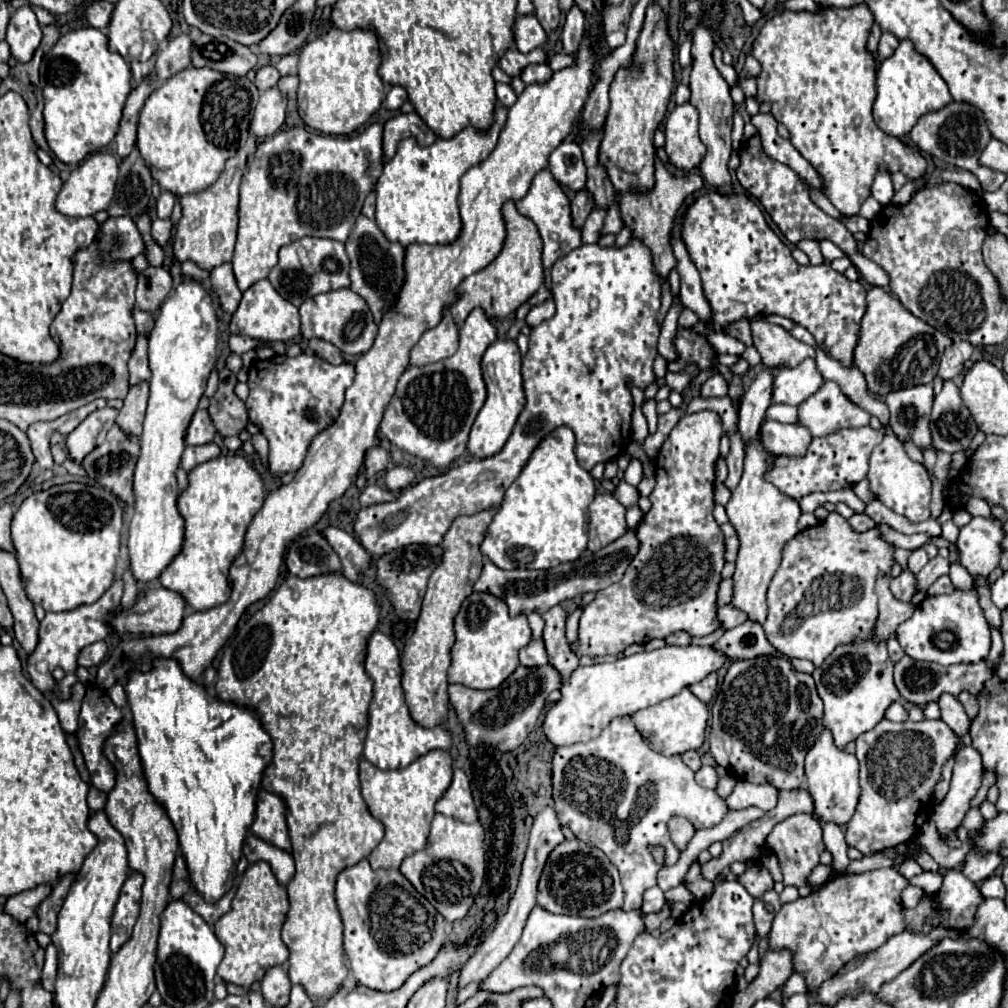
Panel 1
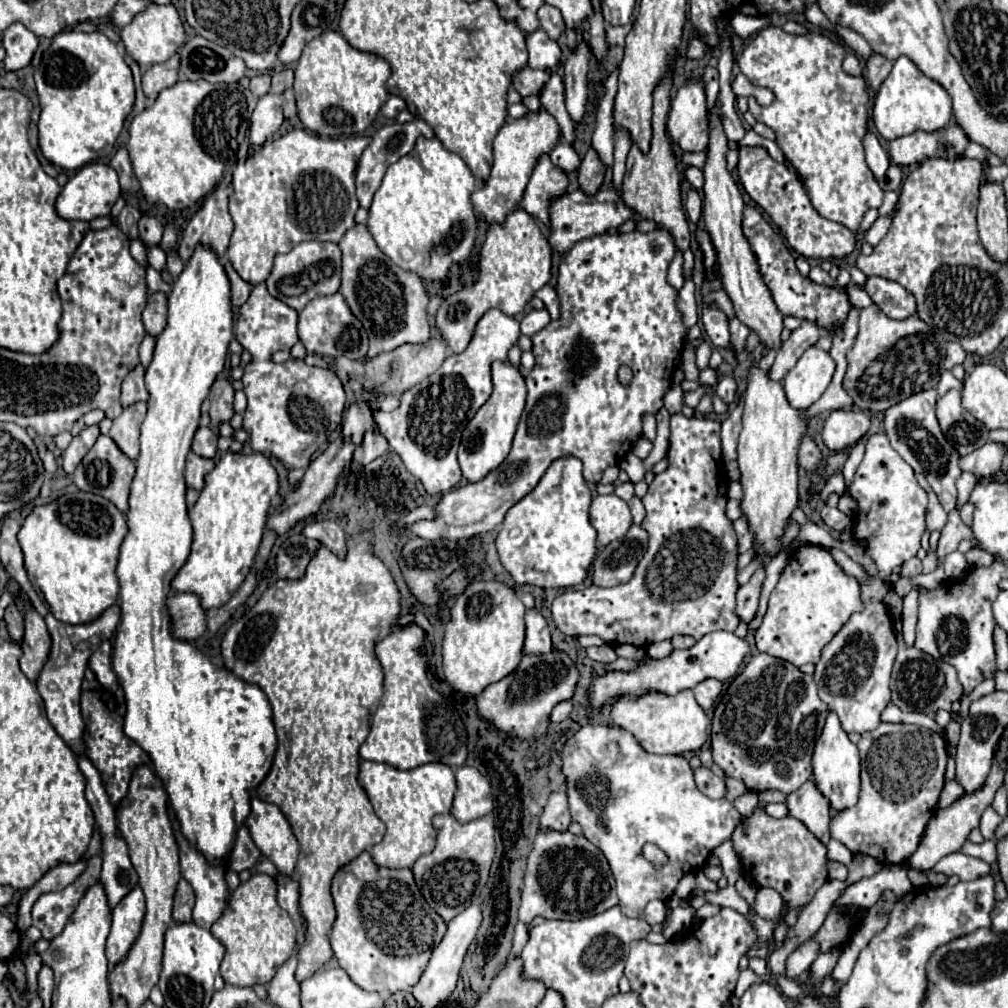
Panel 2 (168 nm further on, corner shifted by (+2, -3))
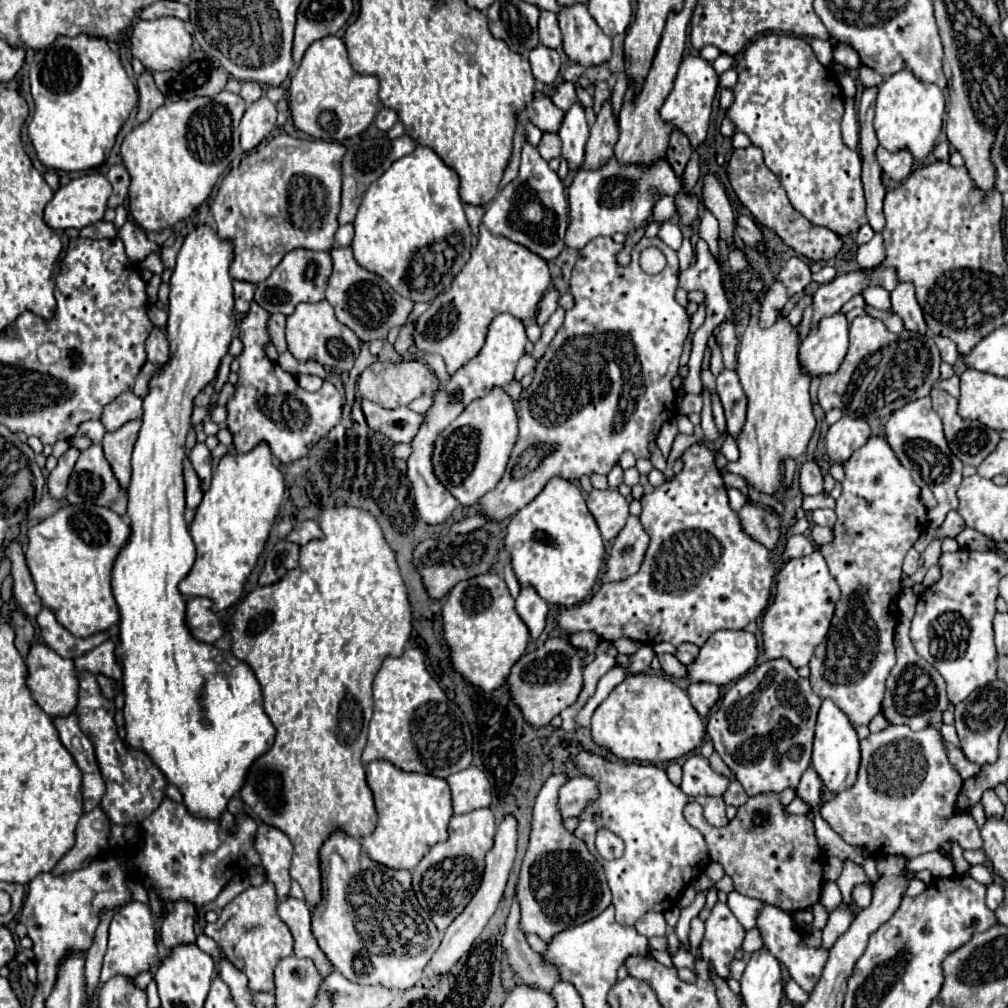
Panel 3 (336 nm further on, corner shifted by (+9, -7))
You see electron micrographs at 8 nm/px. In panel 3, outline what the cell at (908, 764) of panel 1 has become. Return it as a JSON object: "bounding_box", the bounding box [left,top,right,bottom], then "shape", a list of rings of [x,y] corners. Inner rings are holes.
{"bounding_box":[821,725,983,859],"shape":[[[891,725],[879,733],[871,733],[861,741],[861,767],[853,787],[833,795],[821,805],[821,817],[831,825],[835,833],[843,837],[849,845],[865,847],[871,857],[881,855],[901,855],[907,859],[919,857],[927,851],[937,851],[939,847],[951,847],[951,841],[959,841],[963,849],[981,849],[983,841],[979,827],[967,809],[957,807],[957,797],[963,787],[963,779],[949,763],[945,741],[937,727],[925,727],[921,731],[911,731],[905,725]]]}

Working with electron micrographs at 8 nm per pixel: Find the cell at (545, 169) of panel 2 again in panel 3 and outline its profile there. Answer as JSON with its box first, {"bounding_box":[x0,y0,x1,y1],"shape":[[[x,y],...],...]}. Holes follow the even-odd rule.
{"bounding_box":[483,143,569,261],"shape":[[[525,143],[519,175],[491,201],[483,215],[483,225],[493,235],[507,237],[509,241],[523,245],[545,261],[553,261],[565,247],[565,231],[569,227],[565,189],[557,173],[549,169],[547,161],[533,145]]]}

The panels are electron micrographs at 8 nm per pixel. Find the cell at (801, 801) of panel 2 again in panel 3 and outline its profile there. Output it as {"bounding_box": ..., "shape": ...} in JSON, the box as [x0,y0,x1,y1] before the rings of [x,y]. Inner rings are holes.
{"bounding_box":[797,765,821,811],"shape":[[[809,765],[809,771],[805,771],[805,775],[801,777],[801,781],[799,781],[799,785],[797,785],[797,795],[803,797],[807,803],[811,803],[813,811],[819,811],[821,779],[819,779],[817,771],[813,771],[811,765]]]}

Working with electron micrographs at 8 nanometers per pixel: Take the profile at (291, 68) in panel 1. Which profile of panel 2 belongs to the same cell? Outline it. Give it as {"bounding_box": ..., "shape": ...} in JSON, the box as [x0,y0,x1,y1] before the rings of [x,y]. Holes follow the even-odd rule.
{"bounding_box":[270,67,294,93],"shape":[[[286,67],[282,71],[274,71],[272,73],[272,89],[270,91],[272,93],[282,93],[284,89],[292,87],[292,81],[294,81],[294,71],[290,67]]]}

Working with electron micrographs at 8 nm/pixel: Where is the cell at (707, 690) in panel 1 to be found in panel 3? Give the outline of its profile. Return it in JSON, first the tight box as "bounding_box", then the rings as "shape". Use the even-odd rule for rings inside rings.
{"bounding_box":[689,683,719,717],"shape":[[[693,683],[689,687],[689,699],[701,717],[707,717],[711,707],[719,699],[719,687],[713,683]]]}

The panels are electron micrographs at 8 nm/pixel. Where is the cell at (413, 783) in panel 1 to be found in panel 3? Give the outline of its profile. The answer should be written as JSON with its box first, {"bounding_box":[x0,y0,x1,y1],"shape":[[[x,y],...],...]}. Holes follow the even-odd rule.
{"bounding_box":[361,759,453,871],"shape":[[[381,759],[367,765],[367,783],[375,797],[375,809],[379,813],[379,823],[375,831],[361,837],[365,853],[391,869],[413,871],[423,855],[439,841],[449,837],[447,827],[453,815],[451,793],[445,779],[437,779],[425,773],[407,773],[397,769],[393,763]]]}

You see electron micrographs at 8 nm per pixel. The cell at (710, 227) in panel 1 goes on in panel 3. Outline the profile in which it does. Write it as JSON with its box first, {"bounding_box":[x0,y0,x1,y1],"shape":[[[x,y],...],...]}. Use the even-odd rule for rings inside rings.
{"bounding_box":[737,215,765,251],"shape":[[[741,215],[737,219],[737,235],[743,239],[745,245],[757,249],[757,251],[765,251],[765,245],[763,245],[763,237],[761,237],[761,231],[759,227],[755,225],[755,221],[747,215]]]}

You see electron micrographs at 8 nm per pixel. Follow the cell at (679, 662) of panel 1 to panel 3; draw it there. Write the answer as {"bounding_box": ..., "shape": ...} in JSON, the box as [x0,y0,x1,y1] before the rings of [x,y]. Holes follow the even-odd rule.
{"bounding_box":[687,631,759,685],"shape":[[[717,631],[713,633],[707,643],[701,647],[701,653],[695,663],[687,665],[689,669],[689,681],[691,683],[715,683],[715,685],[727,685],[729,681],[741,679],[751,667],[755,667],[755,661],[759,657],[757,649],[757,637],[749,631]]]}

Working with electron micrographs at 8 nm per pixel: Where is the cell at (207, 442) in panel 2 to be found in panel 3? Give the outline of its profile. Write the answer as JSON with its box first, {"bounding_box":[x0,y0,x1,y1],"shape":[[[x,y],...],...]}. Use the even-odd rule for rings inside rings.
{"bounding_box":[189,443,211,491],"shape":[[[197,443],[195,449],[189,453],[189,461],[193,463],[199,479],[201,479],[201,489],[207,491],[211,483],[211,451],[205,447],[205,443]]]}

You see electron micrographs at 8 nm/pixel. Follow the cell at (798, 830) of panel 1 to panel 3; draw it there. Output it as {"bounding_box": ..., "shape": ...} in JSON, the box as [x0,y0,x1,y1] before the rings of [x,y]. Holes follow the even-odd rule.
{"bounding_box":[685,791,823,913],"shape":[[[769,791],[749,797],[739,807],[735,819],[719,829],[711,829],[705,823],[699,803],[685,807],[685,819],[705,835],[711,861],[723,865],[725,873],[733,879],[735,891],[741,895],[761,899],[785,913],[809,909],[817,903],[823,885],[823,865],[813,821],[785,813],[785,805],[781,805],[777,793]]]}

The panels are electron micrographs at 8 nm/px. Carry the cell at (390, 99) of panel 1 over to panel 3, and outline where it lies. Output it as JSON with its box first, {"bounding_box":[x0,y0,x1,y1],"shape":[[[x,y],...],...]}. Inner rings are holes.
{"bounding_box":[375,107,397,131],"shape":[[[383,107],[383,109],[379,111],[379,115],[375,117],[375,125],[377,125],[377,129],[381,129],[381,131],[389,131],[395,123],[397,123],[397,113],[395,113],[393,109],[387,109],[387,107]]]}

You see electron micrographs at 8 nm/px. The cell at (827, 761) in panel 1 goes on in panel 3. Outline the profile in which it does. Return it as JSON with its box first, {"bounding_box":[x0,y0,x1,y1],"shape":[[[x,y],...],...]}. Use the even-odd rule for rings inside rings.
{"bounding_box":[813,699,861,793],"shape":[[[825,699],[819,709],[817,729],[815,729],[815,743],[813,743],[813,767],[819,773],[823,785],[831,793],[839,793],[849,789],[857,779],[857,769],[861,763],[861,749],[855,727],[849,723],[849,717],[831,701]]]}

